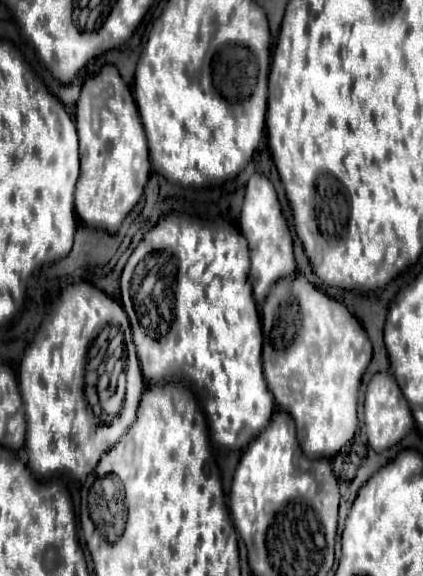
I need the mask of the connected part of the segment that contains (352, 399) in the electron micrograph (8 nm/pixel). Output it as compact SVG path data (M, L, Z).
M291 276L289 280L281 280L273 286L269 298L263 304L263 324L273 326L279 306L289 304L289 300L297 300L299 310L301 310L301 328L295 332L295 338L279 348L273 348L271 336L265 338L265 356L263 356L263 372L265 380L269 384L269 390L275 398L275 404L283 408L291 418L295 420L297 426L297 440L301 444L303 454L307 458L331 458L335 456L355 434L357 430L357 396L359 396L359 386L361 386L361 376L371 362L371 342L349 310L339 304L337 300L331 300L327 294L317 292L317 288L305 278L305 276Z

